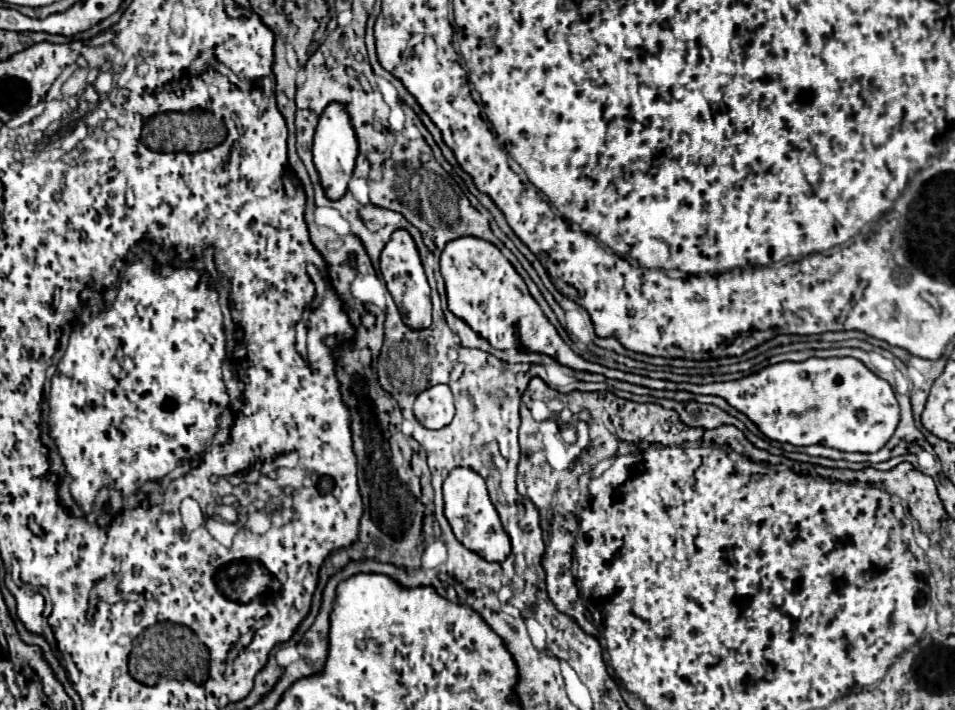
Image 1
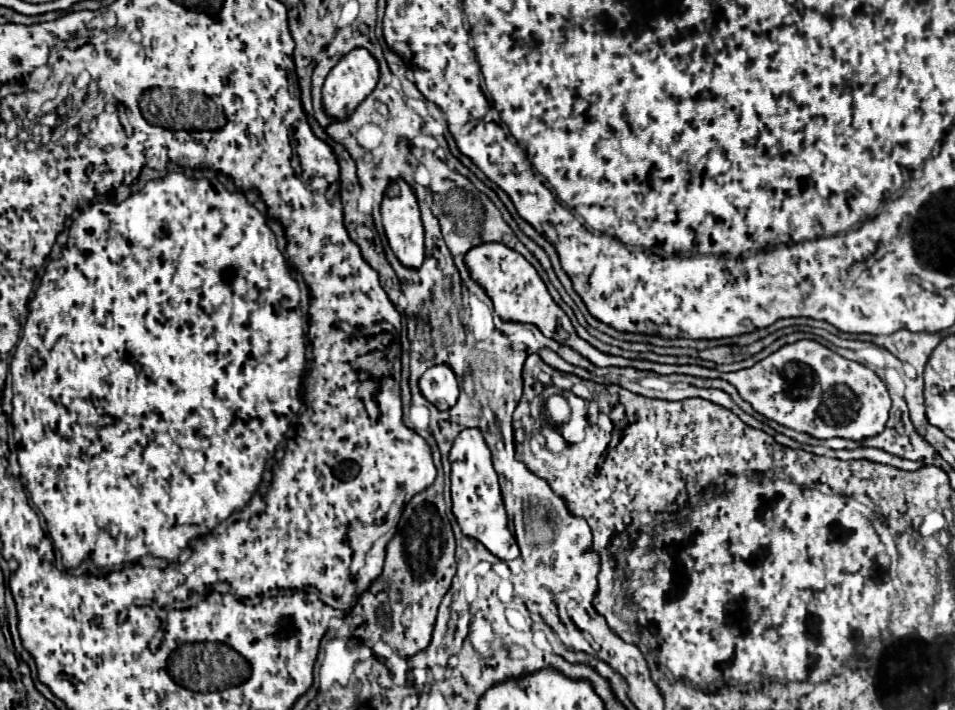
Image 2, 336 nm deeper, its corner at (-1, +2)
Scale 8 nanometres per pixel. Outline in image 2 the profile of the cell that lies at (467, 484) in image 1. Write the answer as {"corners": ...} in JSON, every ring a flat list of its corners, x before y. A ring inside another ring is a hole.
{"corners":[[465,428,453,442,451,454,451,498,453,514,465,536,477,538,493,556,501,560,513,560,519,556,519,546,515,536,509,532,507,514,497,482,497,472,491,464,491,452,483,440,479,428]]}

